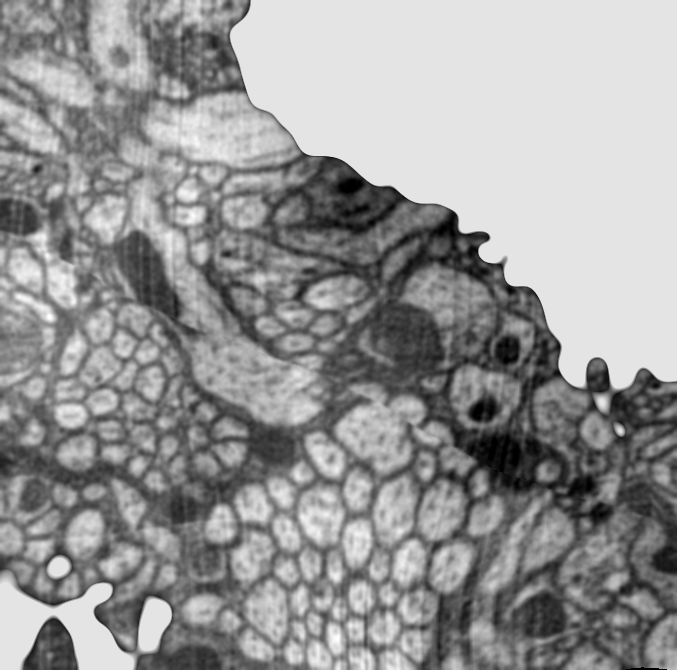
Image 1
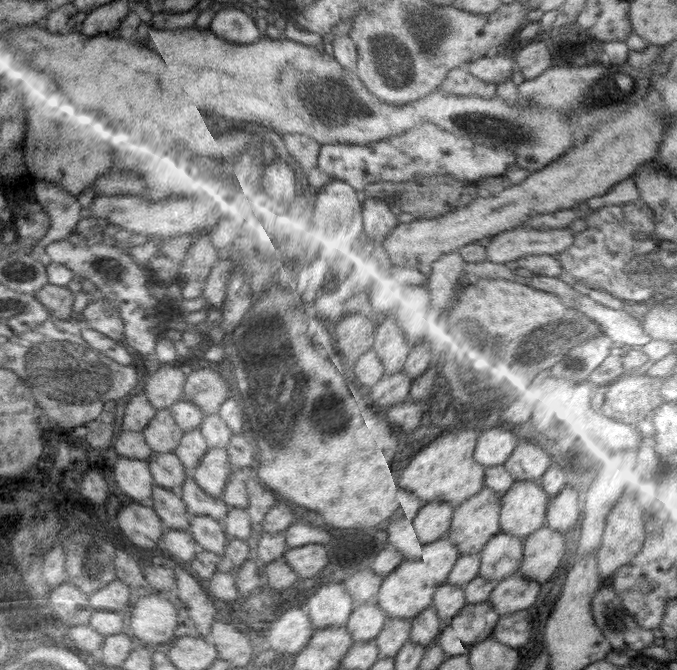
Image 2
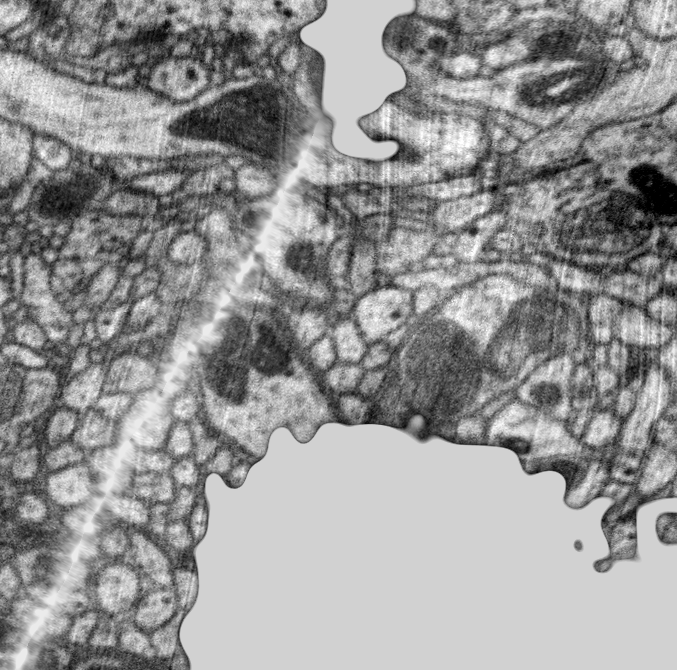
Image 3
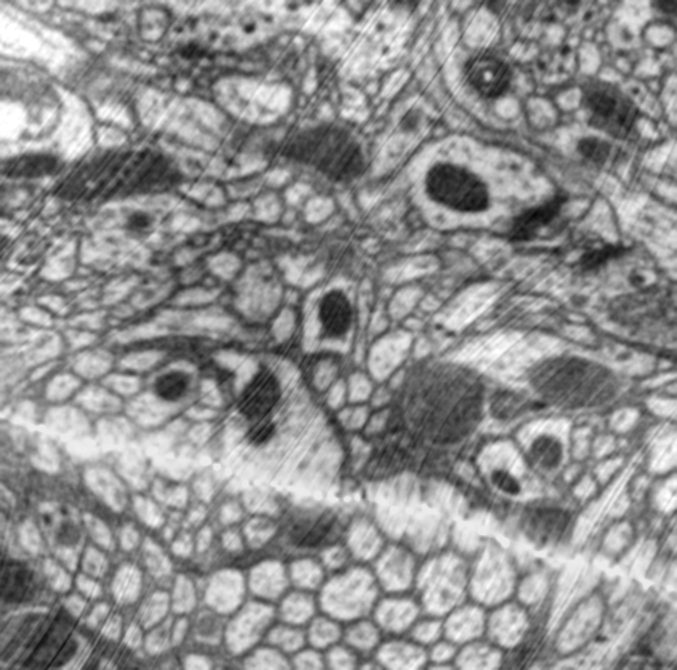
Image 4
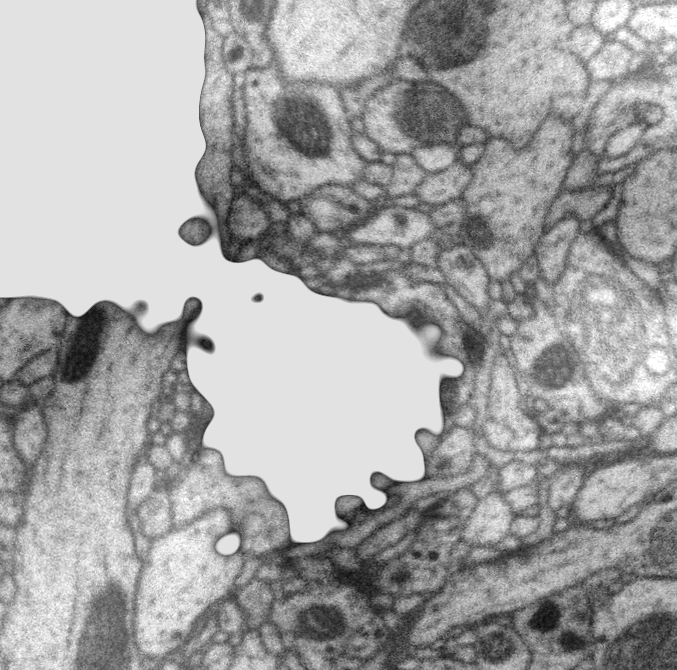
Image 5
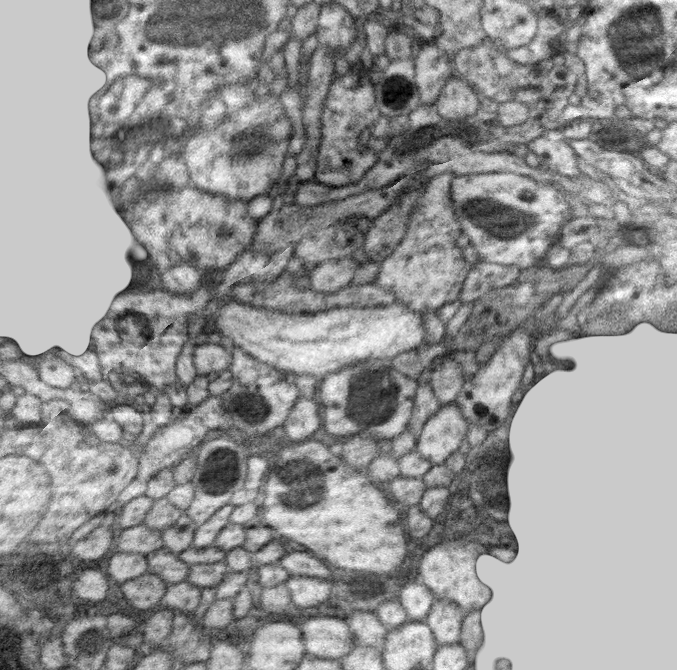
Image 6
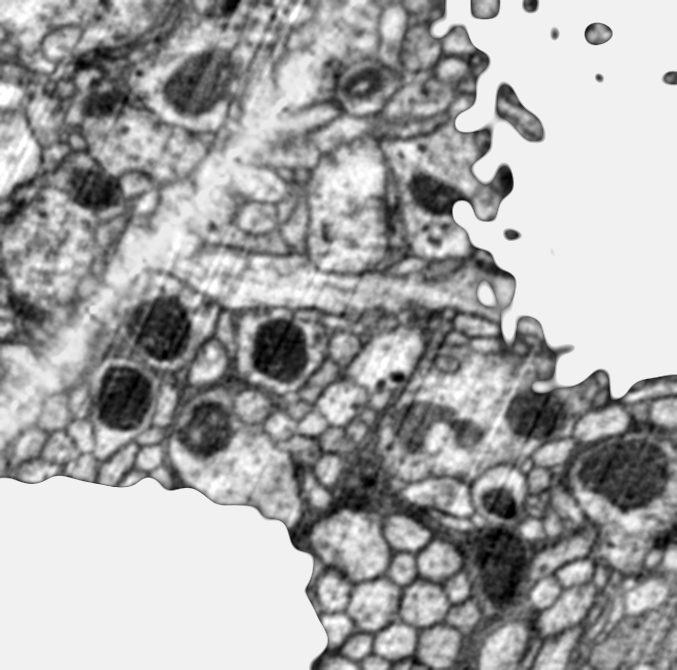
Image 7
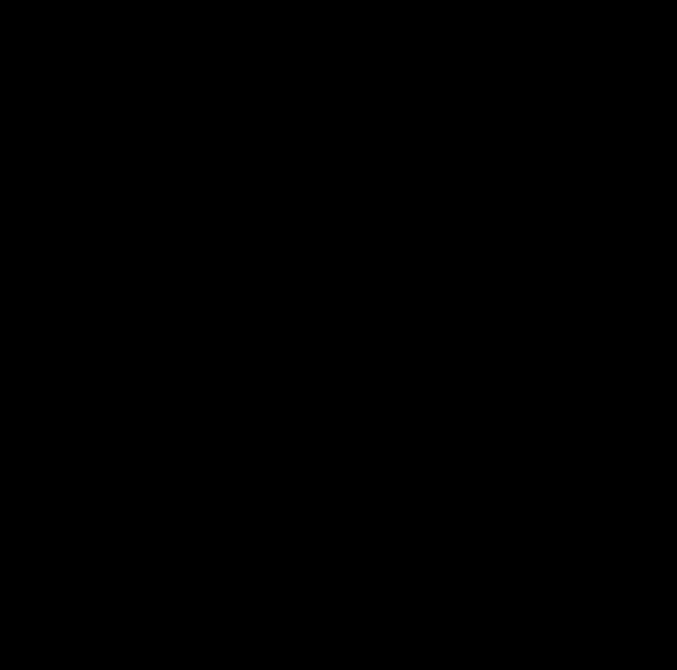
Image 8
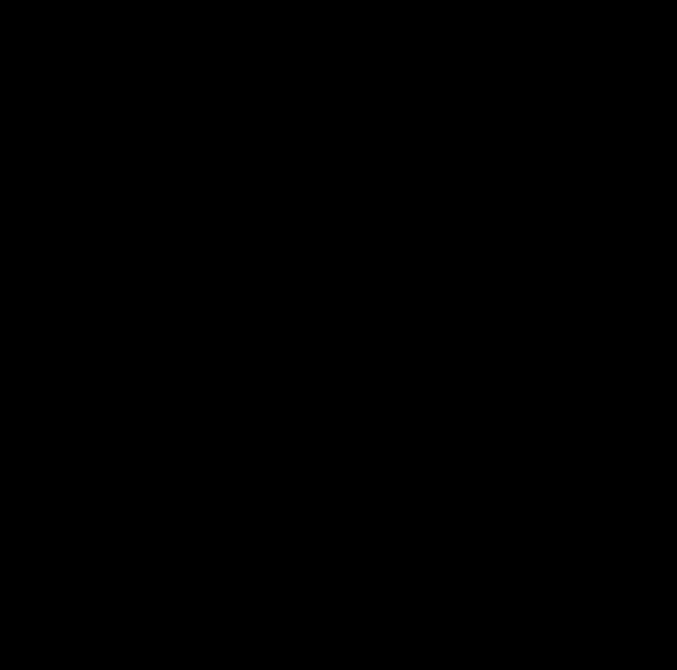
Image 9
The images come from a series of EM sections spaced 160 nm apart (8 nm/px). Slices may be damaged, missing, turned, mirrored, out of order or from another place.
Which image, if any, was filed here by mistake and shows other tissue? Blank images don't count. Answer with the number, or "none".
5

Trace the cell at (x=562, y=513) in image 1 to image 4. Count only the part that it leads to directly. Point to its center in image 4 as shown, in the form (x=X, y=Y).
(x=581, y=625)

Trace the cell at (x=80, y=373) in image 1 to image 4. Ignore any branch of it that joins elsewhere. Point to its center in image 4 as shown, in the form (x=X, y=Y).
(x=93, y=398)

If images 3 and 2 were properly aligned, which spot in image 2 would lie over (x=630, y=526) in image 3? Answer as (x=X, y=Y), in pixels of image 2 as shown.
(x=661, y=532)

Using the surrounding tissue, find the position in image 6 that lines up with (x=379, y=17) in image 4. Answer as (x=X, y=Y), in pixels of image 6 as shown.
(x=351, y=79)

